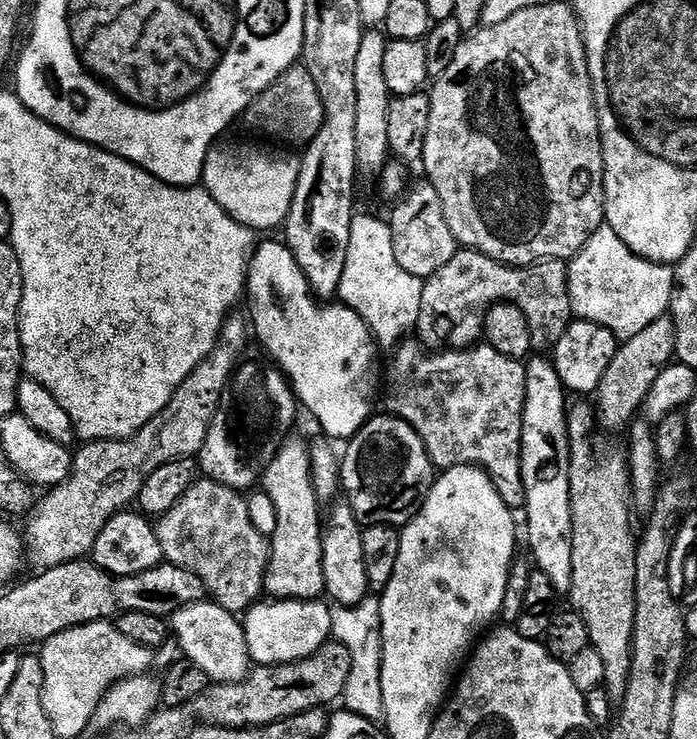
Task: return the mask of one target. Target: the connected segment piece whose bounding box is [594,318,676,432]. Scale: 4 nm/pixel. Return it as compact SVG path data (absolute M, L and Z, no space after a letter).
M668 318L650 322L646 330L623 341L617 347L610 366L606 366L606 374L602 374L602 382L594 393L595 419L599 427L604 427L608 432L616 432L624 427L627 429L643 409L650 386L654 386L658 374L662 374L662 370L673 363L675 355L676 331Z

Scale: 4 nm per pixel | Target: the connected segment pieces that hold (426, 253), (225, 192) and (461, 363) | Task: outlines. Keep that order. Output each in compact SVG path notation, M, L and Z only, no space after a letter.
M427 182L421 183L421 188L416 188L407 193L399 201L400 204L390 215L392 225L392 241L394 242L394 258L398 258L398 266L406 270L406 274L414 274L420 280L438 274L450 258L458 250L454 234L450 230L450 222L446 222L446 214L442 206L442 198L434 190L434 186Z
M217 143L208 152L202 177L203 187L222 206L232 219L249 230L276 228L288 219L296 187L300 181L299 155L271 152L268 148L255 148L252 144Z
M408 338L395 349L396 357L388 368L388 377L382 384L382 400L389 413L399 416L422 438L437 469L447 470L461 466L482 468L492 477L502 502L513 510L520 510L527 502L522 480L523 406L526 394L527 370L519 360L505 360L487 342L463 350L440 350L430 354L419 339Z

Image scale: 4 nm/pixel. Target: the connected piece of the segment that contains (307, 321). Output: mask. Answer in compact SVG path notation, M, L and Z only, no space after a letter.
M277 240L257 243L250 256L246 300L252 303L250 320L254 325L255 339L257 336L264 343L265 350L277 360L273 361L286 373L297 401L303 407L304 404L308 407L309 414L320 423L321 430L336 440L347 442L374 415L372 399L375 396L377 399L378 388L372 385L372 363L376 360L378 345L372 329L361 316L353 315L352 320L332 320L336 316L335 310L328 308L332 306L321 306L317 297L310 294L308 279L298 266L294 254L288 249L287 243Z

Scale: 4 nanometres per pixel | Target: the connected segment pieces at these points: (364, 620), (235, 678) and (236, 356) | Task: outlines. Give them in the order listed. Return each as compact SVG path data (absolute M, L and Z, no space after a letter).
M369 596L354 607L335 607L331 613L332 618L332 636L333 639L350 650L351 654L351 672L350 678L347 679L347 684L344 687L342 697L345 707L352 712L360 715L373 715L373 711L379 711L381 698L381 658L383 656L383 640L381 638L381 610L380 602L377 597Z
M203 600L181 605L172 615L171 631L183 649L185 659L198 665L207 674L209 681L217 684L237 684L247 679L254 661L249 652L243 623L235 613L213 601Z
M237 314L229 315L228 319L224 321L224 329L220 332L220 342L216 345L216 349L213 350L211 355L207 357L201 363L195 371L191 373L184 380L182 386L178 389L175 394L172 396L172 401L163 408L156 417L149 422L146 426L142 426L142 430L138 430L133 436L127 436L124 440L89 440L87 442L81 443L79 447L75 449L73 458L72 458L72 474L68 477L66 482L62 482L61 484L57 484L55 488L51 489L47 493L48 496L45 500L37 501L37 504L33 507L30 515L27 530L24 530L26 535L26 542L28 545L28 554L29 557L39 565L40 568L53 568L56 565L62 565L67 561L72 560L80 560L85 559L91 555L93 550L93 544L97 541L98 534L102 532L105 528L105 524L108 521L109 516L115 516L121 510L120 508L124 508L128 503L135 501L137 497L140 495L140 491L142 490L142 486L146 486L146 478L150 478L150 474L154 474L154 470L158 470L158 466L166 466L166 462L174 462L175 460L190 460L196 457L199 457L200 451L202 450L202 446L206 442L206 438L208 437L208 431L210 430L210 426L214 422L214 418L216 417L216 413L220 411L222 407L222 401L226 396L226 389L229 387L230 381L238 367L238 365L245 359L244 351L248 348L248 336L250 340L250 324L247 319L244 320L240 316L236 316Z

